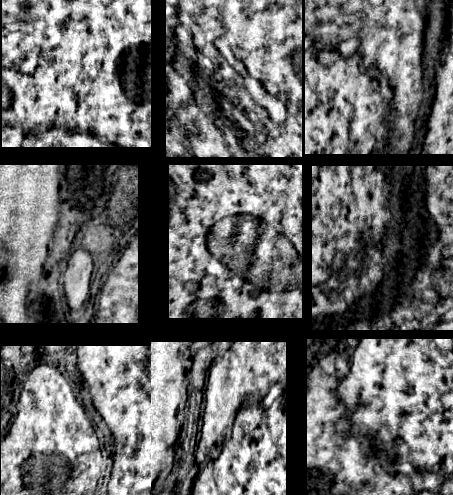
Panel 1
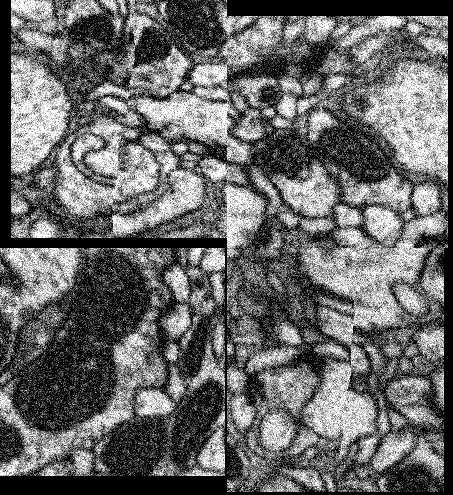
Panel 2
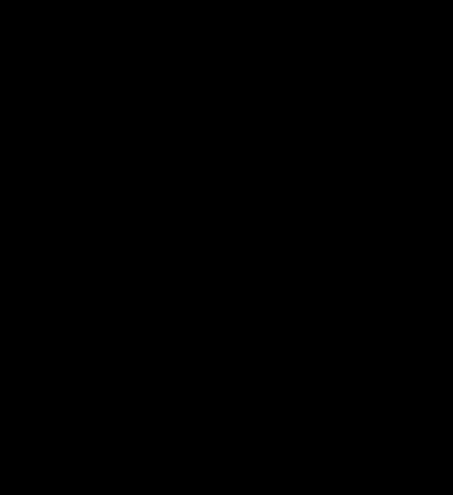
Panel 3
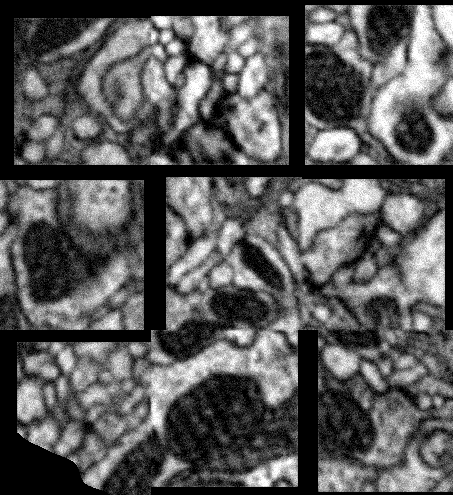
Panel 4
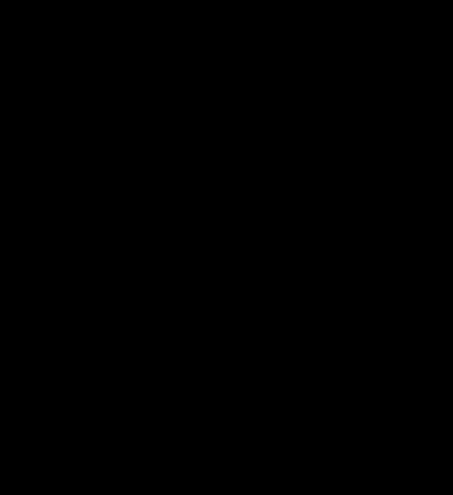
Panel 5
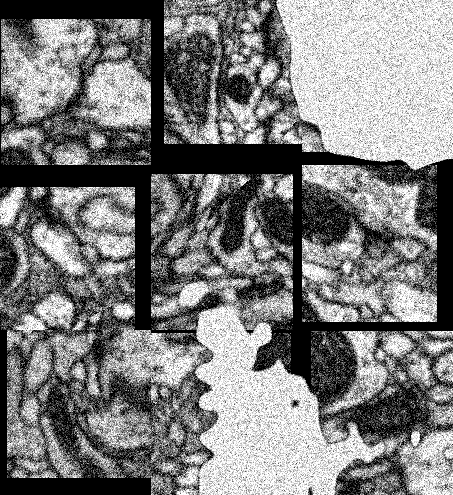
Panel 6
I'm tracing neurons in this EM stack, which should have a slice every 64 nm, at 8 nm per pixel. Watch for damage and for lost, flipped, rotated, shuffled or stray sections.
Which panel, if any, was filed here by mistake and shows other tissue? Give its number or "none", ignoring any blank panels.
1

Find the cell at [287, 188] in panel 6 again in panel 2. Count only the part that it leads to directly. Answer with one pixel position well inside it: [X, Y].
[151, 403]

